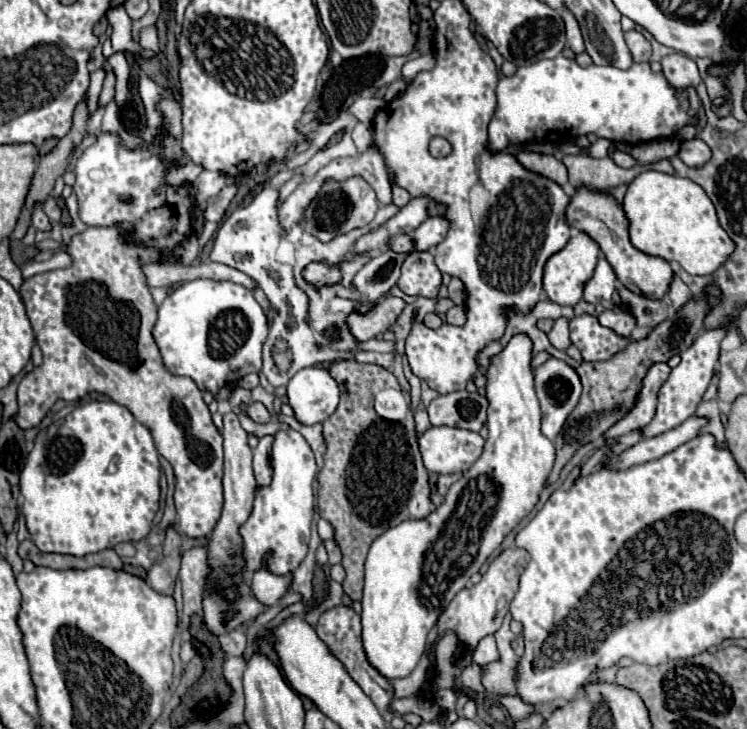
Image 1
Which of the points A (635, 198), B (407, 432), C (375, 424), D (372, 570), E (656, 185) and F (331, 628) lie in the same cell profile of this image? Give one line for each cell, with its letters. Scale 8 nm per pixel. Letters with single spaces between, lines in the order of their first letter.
A E
B C
D
F

